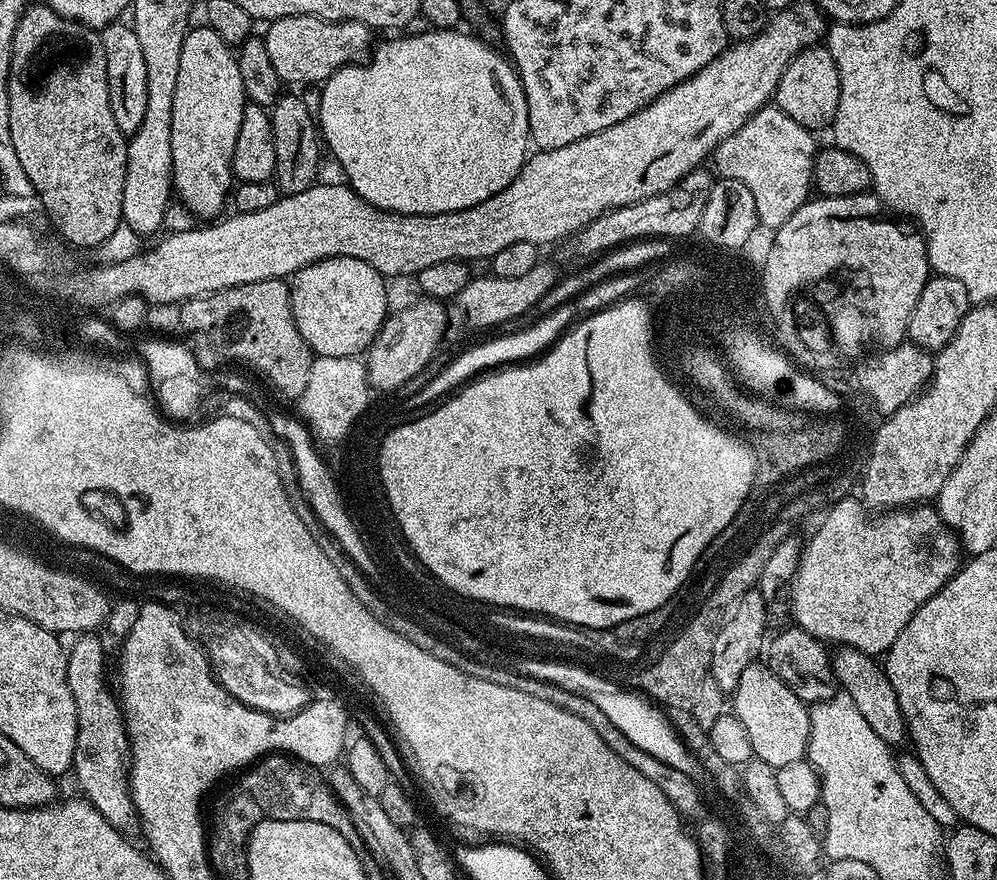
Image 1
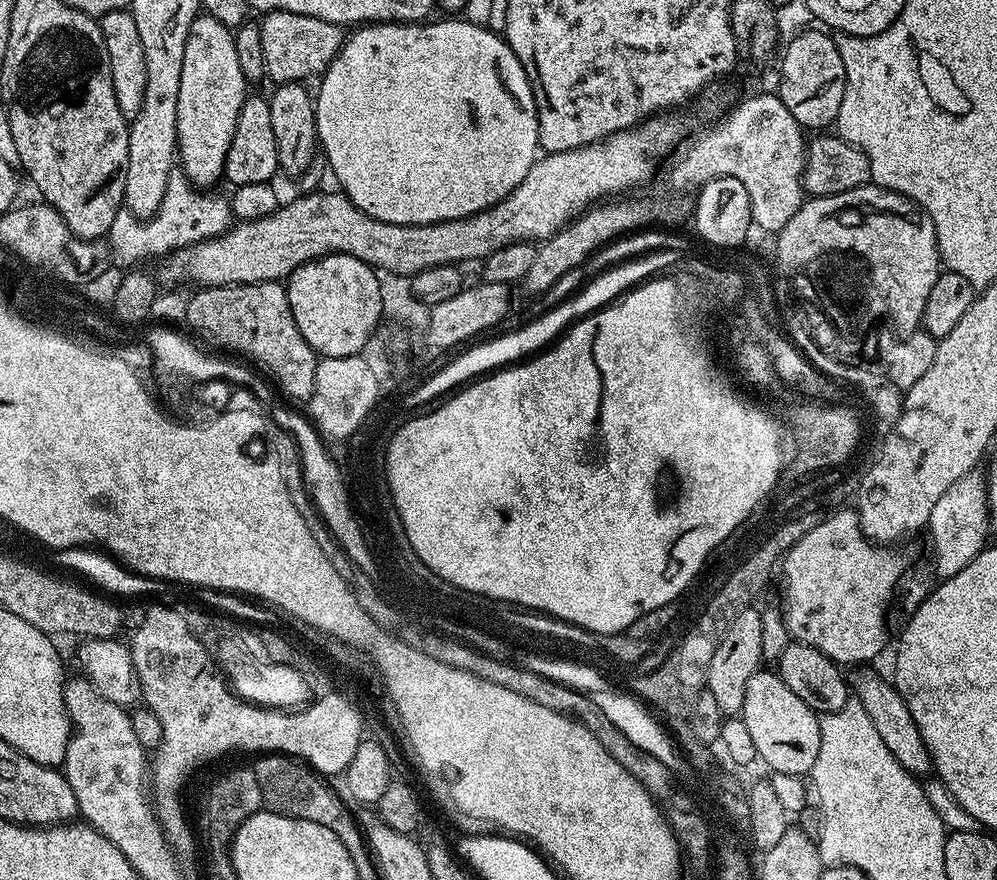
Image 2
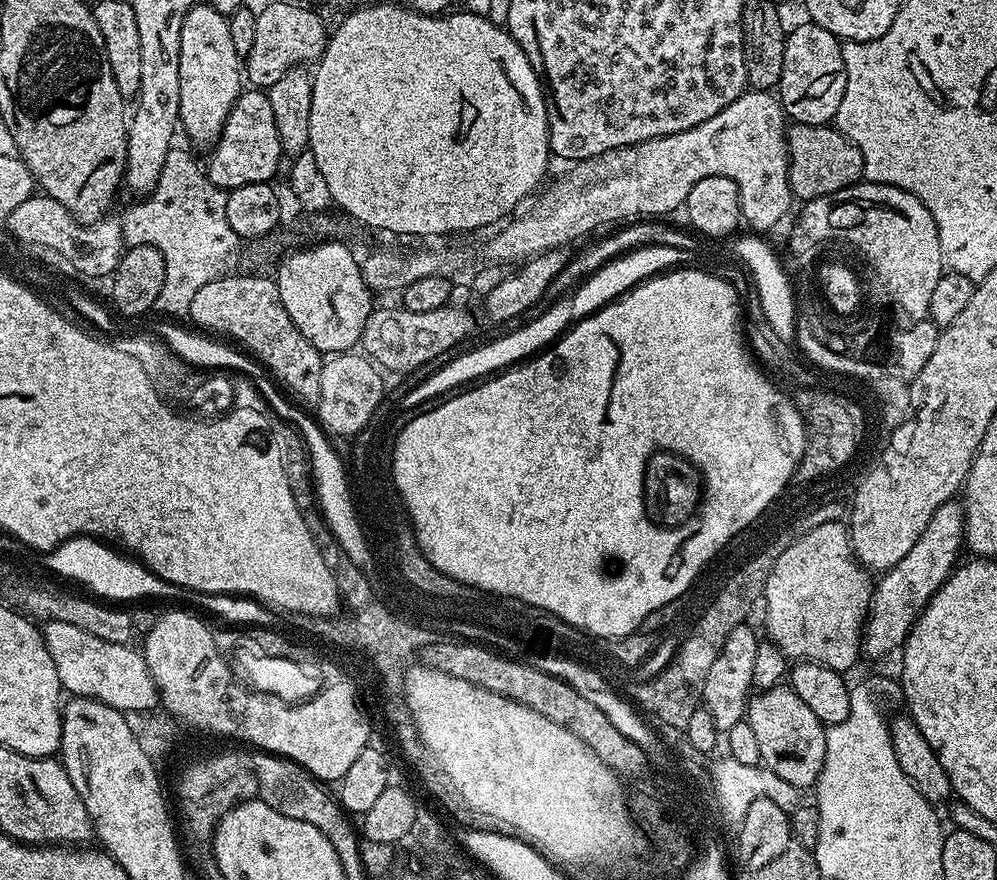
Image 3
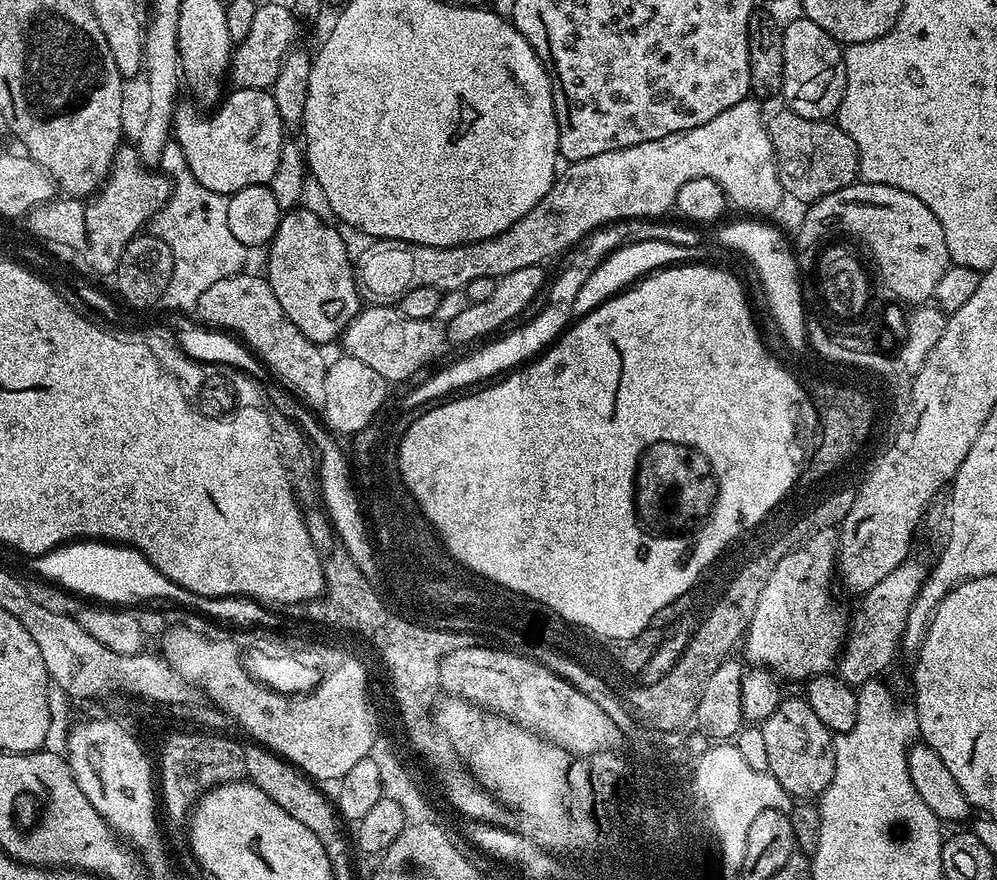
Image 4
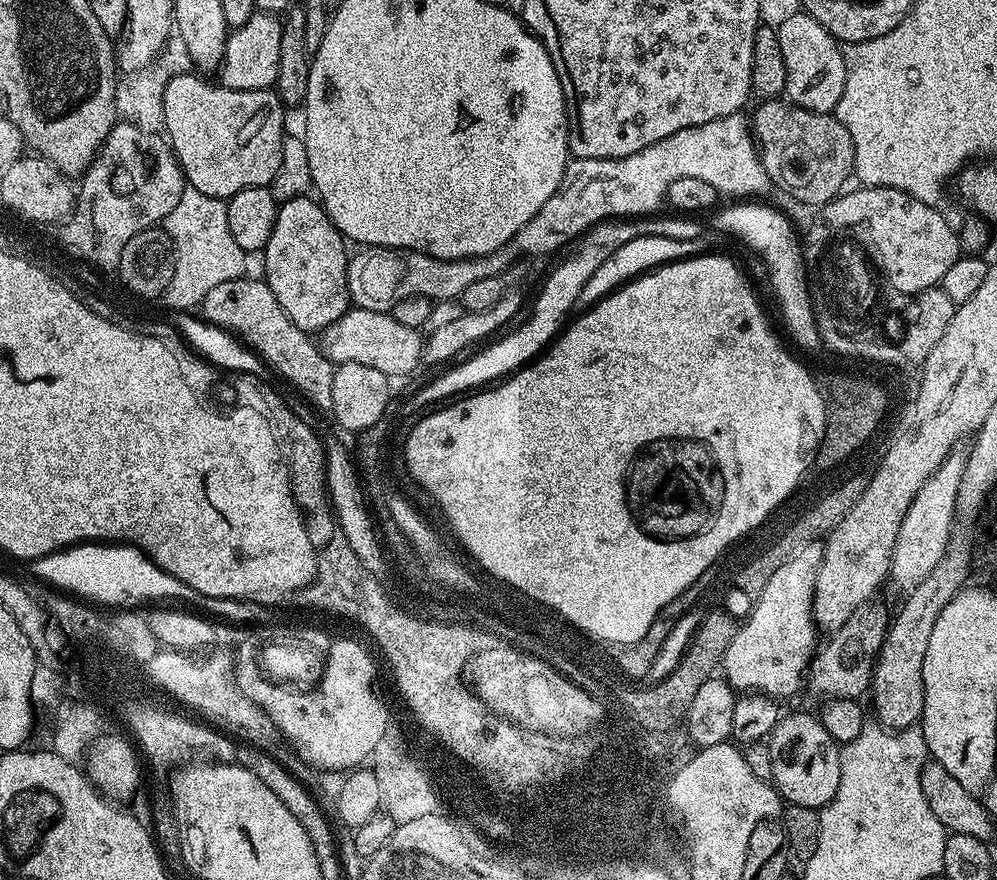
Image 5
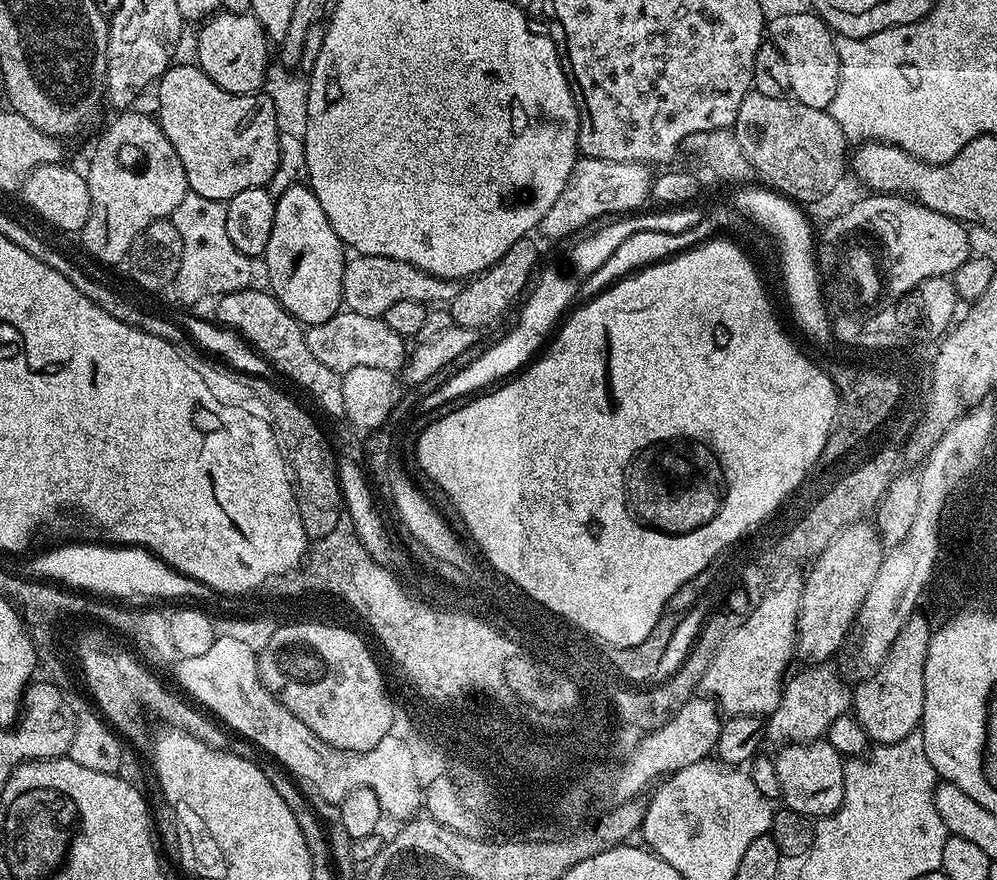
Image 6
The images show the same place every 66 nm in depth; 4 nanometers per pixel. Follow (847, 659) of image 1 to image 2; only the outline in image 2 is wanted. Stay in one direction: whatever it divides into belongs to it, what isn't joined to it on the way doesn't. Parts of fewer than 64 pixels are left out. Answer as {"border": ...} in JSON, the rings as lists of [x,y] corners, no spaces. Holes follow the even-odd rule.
{"border":[[[864,666],[850,676],[850,688],[854,693],[854,699],[862,702],[866,714],[870,714],[870,722],[874,722],[874,730],[878,730],[886,750],[898,758],[898,766],[902,766],[911,776],[924,778],[933,771],[930,750],[926,742],[922,742],[922,734],[918,734],[918,726],[906,706],[906,702],[900,697],[900,691],[895,683],[876,672],[871,672],[871,667]],[[861,671],[861,672],[860,672]],[[928,772],[928,773],[927,773]]]}

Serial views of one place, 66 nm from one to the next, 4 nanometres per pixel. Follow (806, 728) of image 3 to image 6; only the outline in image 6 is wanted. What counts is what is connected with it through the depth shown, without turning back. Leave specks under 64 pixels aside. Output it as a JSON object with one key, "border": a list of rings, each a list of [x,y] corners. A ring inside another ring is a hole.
{"border":[[[827,739],[809,740],[806,744],[789,744],[781,747],[777,752],[780,753],[775,753],[774,759],[778,770],[783,807],[811,818],[832,816],[839,810],[844,797],[844,765],[846,760],[838,750],[834,750],[834,746],[828,744]]]}

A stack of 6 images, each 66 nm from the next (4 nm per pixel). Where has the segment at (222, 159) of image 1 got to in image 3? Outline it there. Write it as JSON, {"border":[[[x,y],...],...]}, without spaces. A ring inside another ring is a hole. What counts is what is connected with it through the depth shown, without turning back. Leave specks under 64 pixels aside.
{"border":[[[197,2],[186,14],[186,22],[182,22],[182,50],[178,50],[178,78],[182,86],[180,95],[179,127],[196,144],[215,145],[222,134],[226,118],[240,97],[242,91],[242,58],[238,50],[234,50],[234,42],[230,39],[228,17],[207,2]]]}

